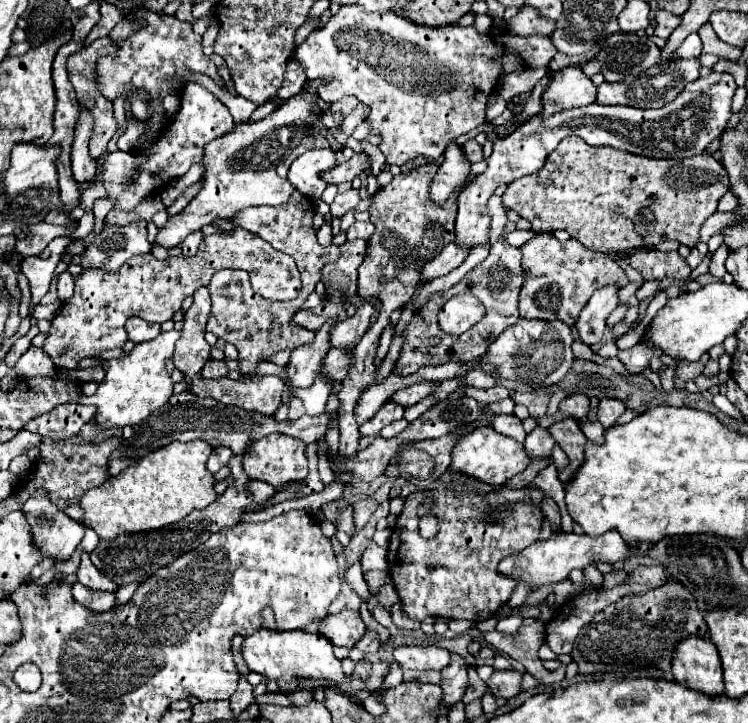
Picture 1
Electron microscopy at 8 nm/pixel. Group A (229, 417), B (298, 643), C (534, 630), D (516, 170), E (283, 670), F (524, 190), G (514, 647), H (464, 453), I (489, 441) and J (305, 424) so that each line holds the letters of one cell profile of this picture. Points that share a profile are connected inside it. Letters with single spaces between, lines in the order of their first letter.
A J
B E
C G
D
F
H I

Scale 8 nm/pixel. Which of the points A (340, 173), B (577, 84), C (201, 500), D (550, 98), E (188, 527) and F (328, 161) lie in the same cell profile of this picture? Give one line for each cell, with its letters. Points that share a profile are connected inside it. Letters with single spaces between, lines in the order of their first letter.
A
B D
C
E
F

